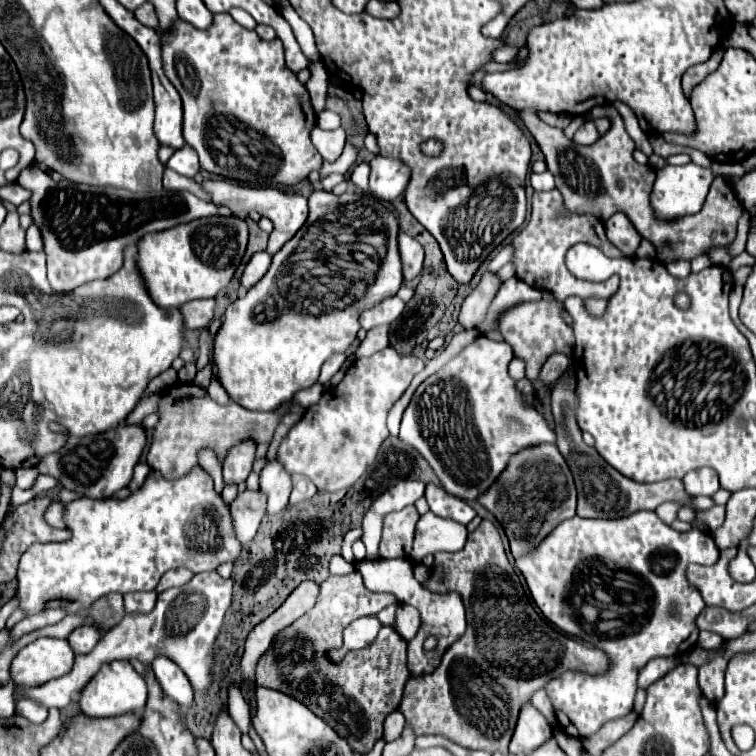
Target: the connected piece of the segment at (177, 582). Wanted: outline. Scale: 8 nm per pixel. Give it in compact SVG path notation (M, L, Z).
M186 568L168 570L168 572L162 576L162 580L158 582L156 592L164 592L164 590L168 590L168 588L172 588L172 586L184 586L186 580L190 580L192 576L194 576L194 574L192 574L190 570L186 570Z

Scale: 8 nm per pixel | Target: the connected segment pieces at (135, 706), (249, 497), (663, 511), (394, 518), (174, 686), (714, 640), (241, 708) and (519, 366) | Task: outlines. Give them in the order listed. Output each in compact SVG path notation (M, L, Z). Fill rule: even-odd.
M114 660L94 676L94 680L86 686L86 692L80 696L80 708L90 718L110 718L110 716L122 716L128 712L140 712L146 706L148 688L144 678L138 676L138 672L132 668L126 660Z
M244 490L232 502L230 516L232 516L234 536L238 538L238 542L242 546L248 544L254 538L260 520L264 518L264 512L262 512L262 496L258 496L258 492Z
M666 502L662 506L656 508L656 514L658 518L664 522L664 524L672 524L676 520L676 504L674 502Z
M406 506L400 512L390 512L384 516L380 540L380 554L384 554L384 558L408 558L418 518L420 514L414 506Z
M166 658L154 660L152 670L156 670L156 680L162 686L162 692L172 702L176 702L182 710L188 710L194 702L194 696L192 696L194 692L190 688L190 682L186 680L184 672L172 660L166 660Z
M700 632L700 638L698 638L698 644L700 644L704 650L718 648L722 642L724 642L722 636L720 636L720 634L714 634L714 632Z
M232 686L228 698L230 698L228 700L228 714L230 714L230 718L240 728L242 734L248 734L248 730L250 730L250 710L246 708L246 702L242 700L240 688Z
M512 358L512 362L510 362L510 376L514 378L514 380L522 380L526 374L526 364L524 364L524 360L520 360L520 358Z

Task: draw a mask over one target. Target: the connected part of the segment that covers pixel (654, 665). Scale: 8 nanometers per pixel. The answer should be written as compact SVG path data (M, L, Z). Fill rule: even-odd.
M652 658L638 676L638 686L648 688L656 680L660 680L664 674L668 674L676 666L676 658Z

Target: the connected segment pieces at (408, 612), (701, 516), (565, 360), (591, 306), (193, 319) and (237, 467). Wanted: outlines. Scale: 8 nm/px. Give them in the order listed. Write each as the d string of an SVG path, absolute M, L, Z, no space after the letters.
M400 604L396 610L396 632L402 638L412 638L416 634L416 630L420 627L421 618L416 608L410 608L406 604Z
M714 506L710 510L696 510L696 520L706 524L714 532L724 522L724 506Z
M552 354L546 360L546 364L542 366L542 374L540 374L542 382L544 384L554 382L556 378L560 378L568 370L568 366L570 366L570 356L566 356L566 354Z
M589 298L584 300L586 309L595 317L601 317L606 308L608 308L608 300L606 298Z
M192 300L186 308L180 308L188 330L206 330L214 318L214 300Z
M238 444L238 448L234 448L234 452L230 452L230 456L226 456L226 464L224 464L224 484L242 484L246 482L252 464L254 464L254 452L256 452L256 444Z

